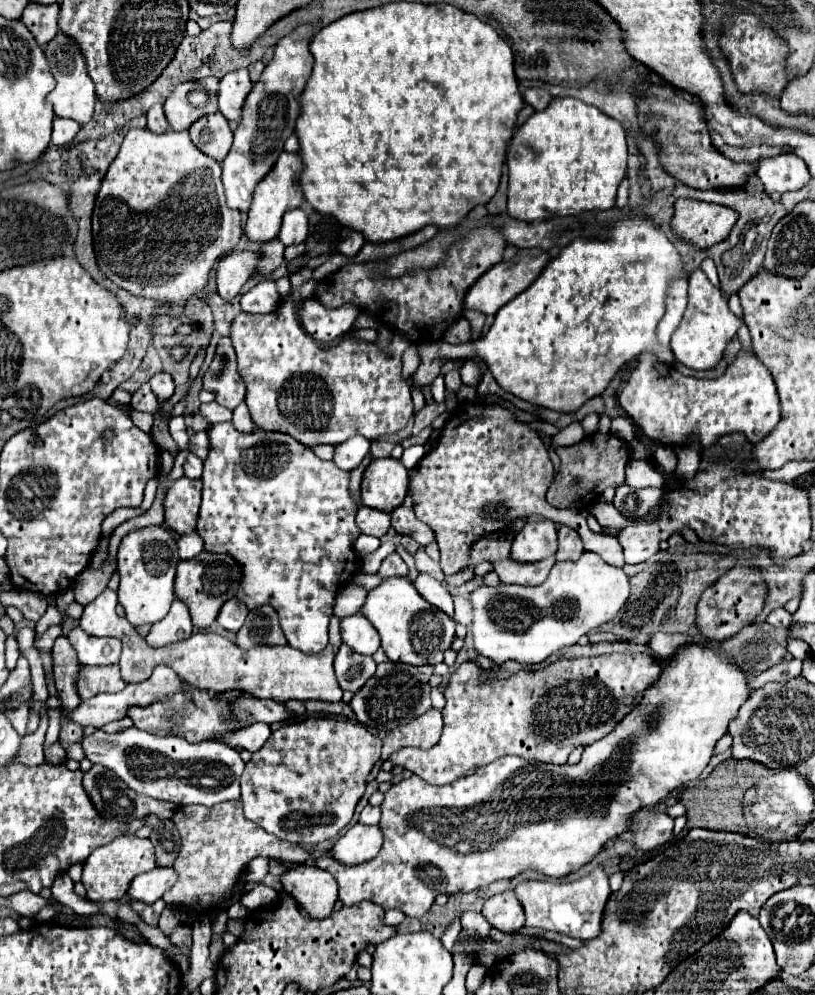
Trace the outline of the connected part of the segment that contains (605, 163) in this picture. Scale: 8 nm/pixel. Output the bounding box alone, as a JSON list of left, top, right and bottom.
[507,98,627,222]

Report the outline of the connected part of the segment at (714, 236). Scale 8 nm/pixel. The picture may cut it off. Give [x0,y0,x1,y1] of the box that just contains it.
[671,198,737,248]

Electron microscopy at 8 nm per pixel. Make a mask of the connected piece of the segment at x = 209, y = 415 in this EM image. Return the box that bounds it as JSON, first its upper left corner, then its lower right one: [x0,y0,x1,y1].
[199,402,231,424]

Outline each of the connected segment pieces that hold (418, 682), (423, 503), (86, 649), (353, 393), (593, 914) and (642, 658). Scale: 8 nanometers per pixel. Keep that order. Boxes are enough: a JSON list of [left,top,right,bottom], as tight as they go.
[[351,662,433,730],[409,404,625,574],[67,626,121,666],[231,280,413,446],[515,866,611,940],[389,652,661,784]]

